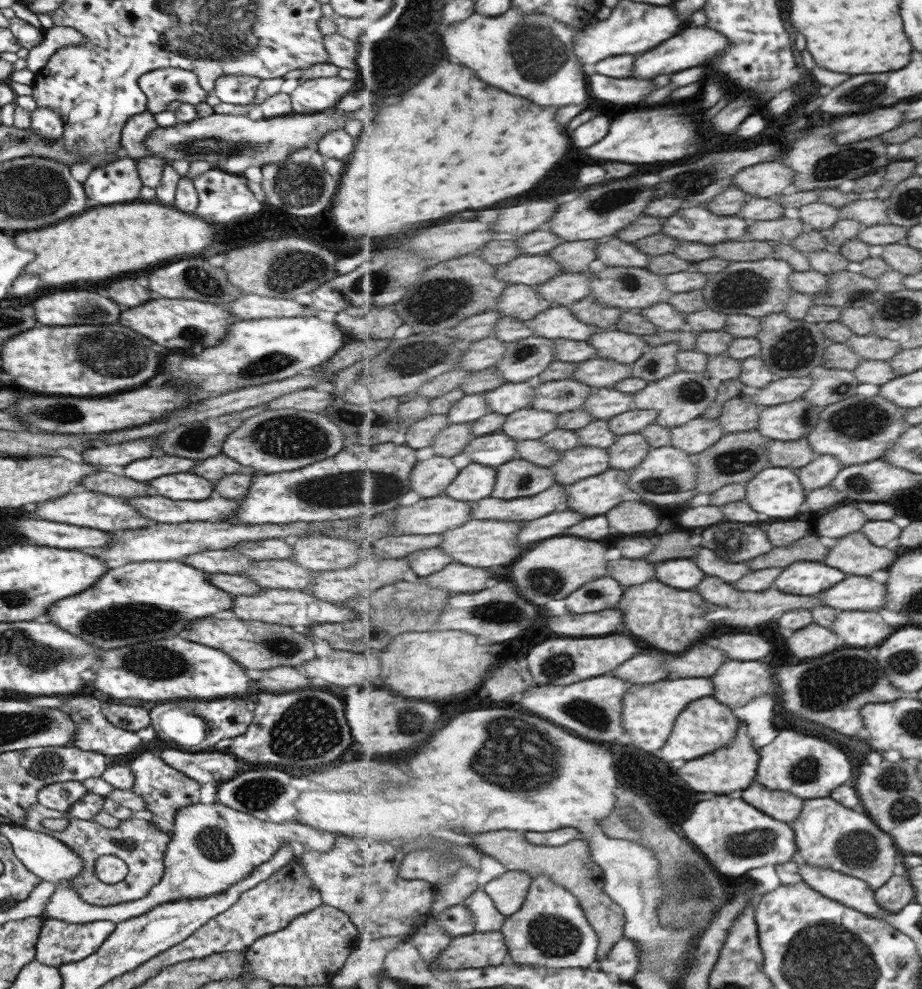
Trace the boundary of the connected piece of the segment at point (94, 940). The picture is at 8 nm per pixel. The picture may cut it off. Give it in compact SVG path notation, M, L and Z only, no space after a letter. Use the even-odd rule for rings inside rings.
M43 918L35 943L34 960L39 964L50 967L59 967L62 964L81 960L93 954L113 929L114 923L108 920L96 920L85 924L69 924L63 922L63 920Z

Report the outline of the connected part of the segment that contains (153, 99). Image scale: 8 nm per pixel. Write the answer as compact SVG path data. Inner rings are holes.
M156 68L142 74L137 83L146 96L146 110L152 115L163 112L172 102L196 105L205 102L207 96L194 74L181 68Z

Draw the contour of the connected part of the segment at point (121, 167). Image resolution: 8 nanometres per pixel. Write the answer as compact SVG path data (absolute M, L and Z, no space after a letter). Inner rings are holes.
M125 156L91 169L83 182L85 196L97 206L137 200L142 182L135 170L136 160Z

